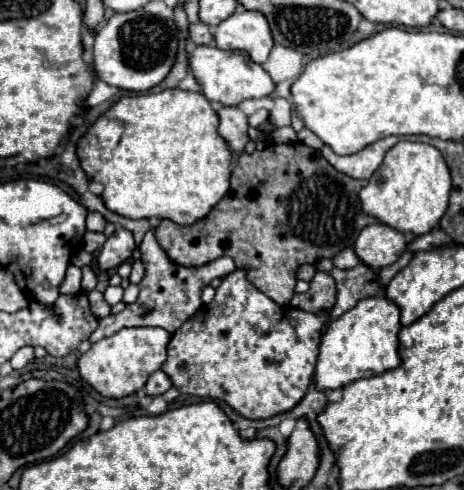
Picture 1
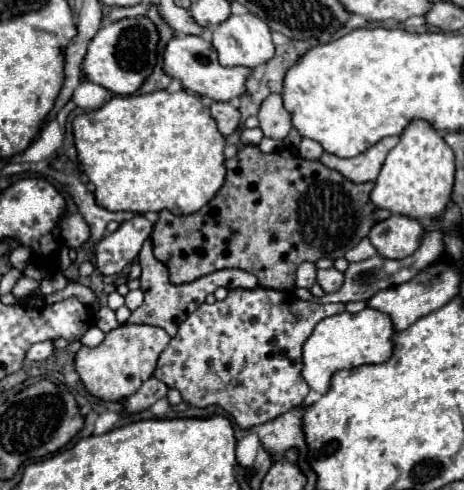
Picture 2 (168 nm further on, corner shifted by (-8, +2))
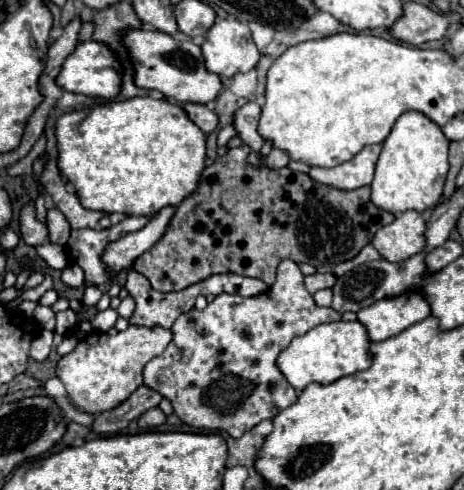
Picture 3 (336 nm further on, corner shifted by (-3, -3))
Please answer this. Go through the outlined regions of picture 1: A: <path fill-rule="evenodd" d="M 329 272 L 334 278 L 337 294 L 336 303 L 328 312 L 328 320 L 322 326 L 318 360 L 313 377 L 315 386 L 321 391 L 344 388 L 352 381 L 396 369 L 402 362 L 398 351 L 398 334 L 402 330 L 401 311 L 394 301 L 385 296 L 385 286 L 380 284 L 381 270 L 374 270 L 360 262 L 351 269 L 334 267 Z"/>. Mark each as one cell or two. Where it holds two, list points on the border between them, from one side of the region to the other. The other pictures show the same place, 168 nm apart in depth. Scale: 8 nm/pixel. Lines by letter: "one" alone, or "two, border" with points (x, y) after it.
A: two, border (384, 296), (377, 295), (360, 298), (336, 318), (327, 327), (322, 336)

